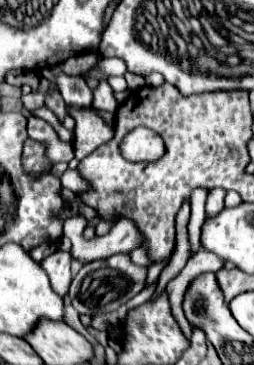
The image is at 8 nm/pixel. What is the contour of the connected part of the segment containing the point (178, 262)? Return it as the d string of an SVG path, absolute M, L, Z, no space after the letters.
M184 204L176 216L176 250L172 254L172 260L161 272L151 300L156 299L165 290L168 282L186 266L188 258L192 254L190 240L188 240L188 220L190 220L190 204Z

